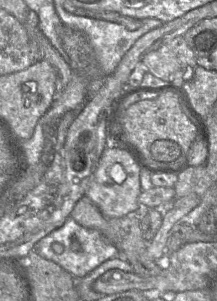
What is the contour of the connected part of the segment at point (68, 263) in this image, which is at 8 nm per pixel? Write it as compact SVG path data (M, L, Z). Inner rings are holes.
M72 217L37 242L34 250L41 257L61 266L75 279L82 279L103 262L119 256L118 249L100 231L81 226Z

